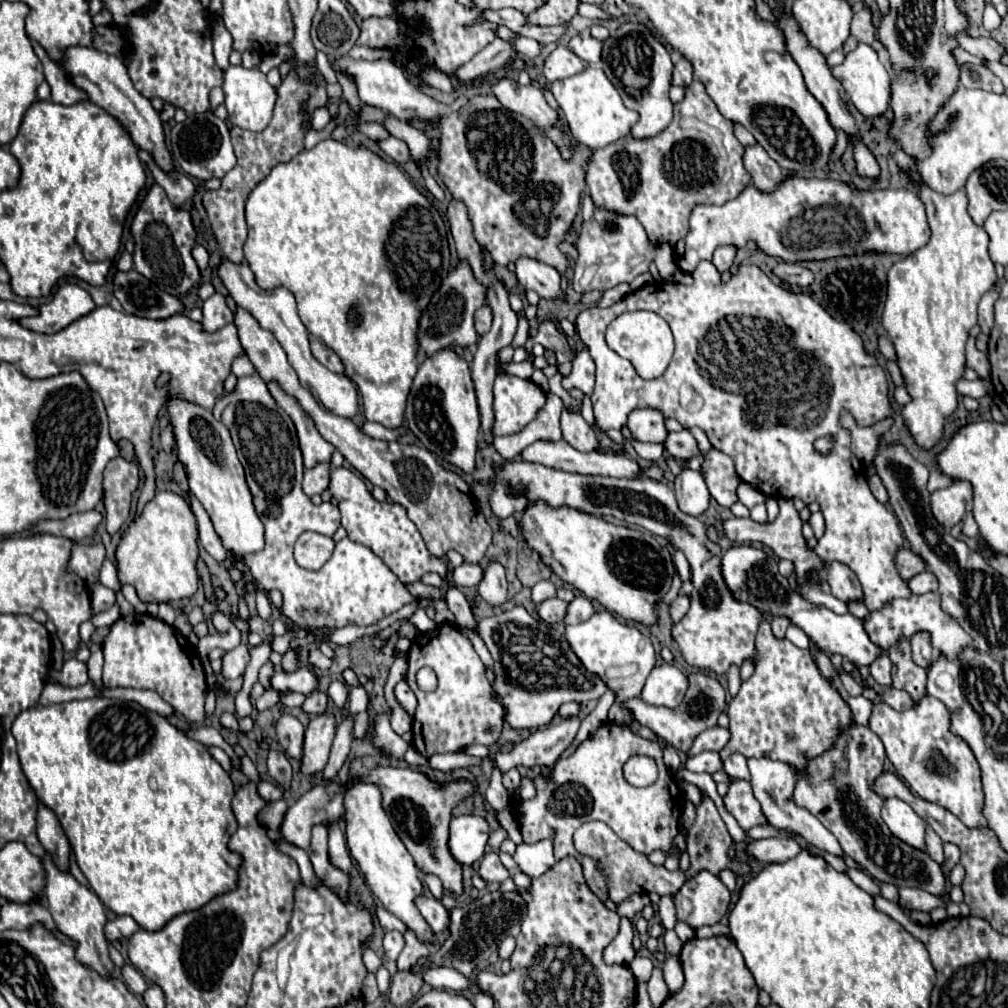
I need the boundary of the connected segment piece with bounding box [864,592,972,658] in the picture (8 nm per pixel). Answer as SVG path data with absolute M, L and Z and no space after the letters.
M928 592L922 596L912 594L910 598L892 600L892 604L886 604L882 610L870 612L870 620L864 622L864 628L866 628L868 636L872 638L872 642L876 642L884 650L888 650L898 640L900 634L910 638L914 632L920 632L920 630L930 632L932 646L936 650L940 650L942 654L946 654L948 658L956 658L958 650L962 650L964 646L972 646L972 638L958 626L958 622L952 616L948 616L946 612L942 612L940 596L936 592Z

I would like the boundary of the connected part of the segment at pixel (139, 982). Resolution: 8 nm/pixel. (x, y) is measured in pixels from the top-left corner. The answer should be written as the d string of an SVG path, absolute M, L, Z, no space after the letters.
M126 964L126 966L122 968L122 976L124 976L124 982L128 984L128 988L130 988L134 994L142 996L142 994L148 990L148 984L144 982L142 974L140 974L140 972L138 972L134 966Z

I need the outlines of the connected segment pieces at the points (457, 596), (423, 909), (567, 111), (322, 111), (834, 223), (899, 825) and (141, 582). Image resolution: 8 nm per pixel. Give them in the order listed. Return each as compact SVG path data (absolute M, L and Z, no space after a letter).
M450 588L448 594L446 594L446 602L448 602L448 608L454 612L456 616L456 624L458 626L468 626L468 628L476 628L474 626L474 616L472 616L472 608L466 600L466 596L458 590L458 588Z
M420 894L416 898L416 908L424 916L424 920L428 922L428 926L432 928L432 932L438 934L438 932L446 932L448 930L448 914L446 914L444 906L436 898Z
M584 66L582 72L576 76L564 78L564 80L554 80L550 84L550 92L554 94L556 102L560 104L568 126L572 130L572 136L590 146L590 148L604 148L618 138L630 134L632 124L638 120L638 112L630 110L624 106L618 90L612 86L612 82L606 78L606 74L600 68Z
M318 108L312 114L312 128L314 130L322 130L328 124L328 120L330 120L330 112L326 108Z
M786 176L772 192L760 192L752 184L724 206L696 206L686 238L676 244L676 264L684 272L692 272L700 260L710 260L720 244L732 244L740 250L748 242L790 264L864 252L908 256L922 248L928 238L924 204L910 190L858 190L830 176Z
M886 798L882 806L882 818L896 838L916 850L926 852L926 824L920 816L916 816L908 802L900 798Z
M162 490L146 504L140 518L130 524L118 542L118 578L122 584L134 584L144 602L176 602L196 594L200 576L196 570L198 522L188 500L176 492Z

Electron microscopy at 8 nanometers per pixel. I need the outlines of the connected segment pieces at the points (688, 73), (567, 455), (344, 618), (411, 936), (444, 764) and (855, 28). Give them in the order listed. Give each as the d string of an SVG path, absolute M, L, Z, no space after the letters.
M682 56L674 66L674 78L672 84L676 86L688 86L692 82L692 64Z
M536 440L534 444L530 444L522 452L522 458L526 462L538 462L538 464L544 464L548 468L560 468L560 470L566 470L566 472L580 472L580 474L590 474L590 476L610 476L610 478L630 478L630 480L640 478L640 466L630 456L600 454L600 452L578 452L566 440L560 440L560 442Z
M254 374L246 378L238 378L238 386L234 392L224 394L216 400L214 412L220 414L220 422L230 430L234 446L238 450L238 458L246 470L246 482L250 486L250 492L254 496L254 506L260 516L260 520L266 526L266 546L262 552L244 556L244 564L250 574L250 584L254 590L280 590L284 596L284 614L294 622L298 628L318 628L318 626L332 626L342 628L348 624L358 626L370 626L378 620L398 612L406 604L414 602L416 598L406 590L406 586L390 572L390 568L366 546L362 544L338 544L338 550L334 550L334 556L330 562L326 562L320 570L310 572L300 568L294 562L292 548L300 532L314 530L324 536L332 536L332 532L340 524L340 512L338 506L332 502L322 502L320 506L314 506L312 500L302 490L304 466L302 466L302 454L298 448L298 436L296 428L290 420L290 416L272 400L272 394L268 392L266 382Z
M408 930L404 934L406 938L406 946L402 950L402 954L398 956L398 970L406 970L410 968L418 958L430 954L430 946L428 944L420 944L420 940L416 940L416 934L412 930Z
M456 752L456 754L434 754L428 764L432 768L438 770L452 770L452 768L460 768L460 766L472 766L472 764L480 764L480 758L474 756L466 756L464 752Z
M864 8L862 12L856 12L854 18L852 18L852 24L850 24L850 38L844 42L844 54L852 52L860 42L864 44L872 44L874 42L874 34L876 34L876 28L872 24L872 14L868 8Z

